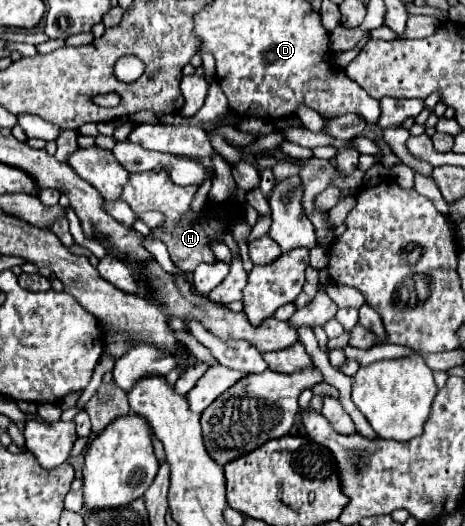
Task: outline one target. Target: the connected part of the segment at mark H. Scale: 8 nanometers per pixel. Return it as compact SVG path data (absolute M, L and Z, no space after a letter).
M147 170L147 172L131 174L129 182L123 186L123 194L121 194L121 200L127 202L135 214L141 214L147 210L157 210L165 216L163 224L157 226L151 234L167 246L173 264L183 274L191 274L195 270L195 266L201 262L217 262L217 258L211 250L211 244L223 242L221 234L209 226L209 210L197 218L187 216L197 190L199 190L199 186L177 186L175 182L171 182L169 172L165 172L165 170L159 170L159 172Z

